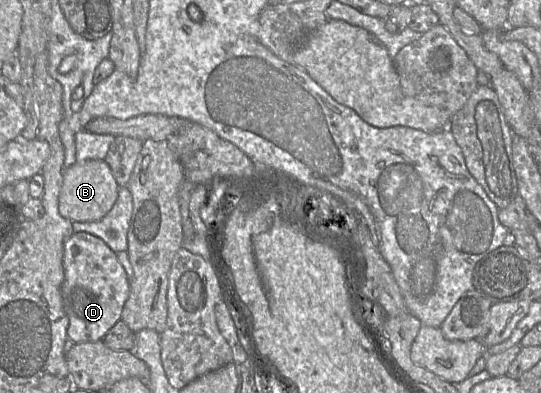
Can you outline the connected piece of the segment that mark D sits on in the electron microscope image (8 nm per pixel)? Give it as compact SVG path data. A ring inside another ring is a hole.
M77 232L64 243L63 308L69 318L67 336L73 343L101 341L121 320L130 293L130 279L117 254L99 237Z

